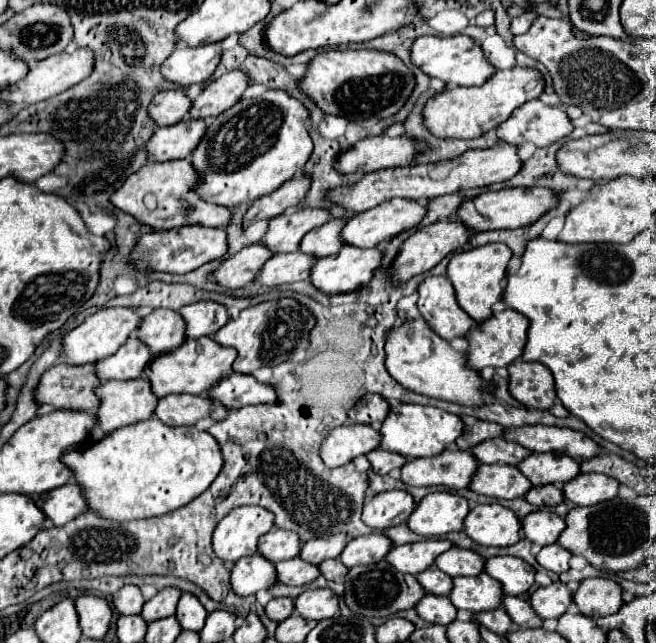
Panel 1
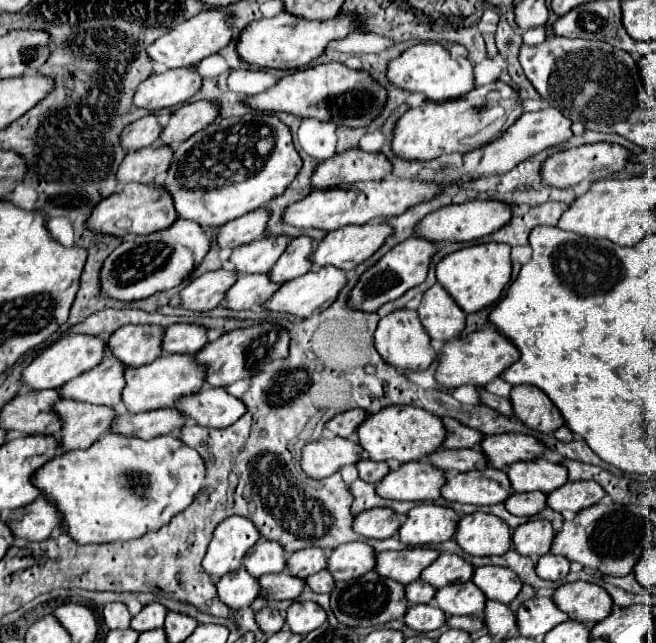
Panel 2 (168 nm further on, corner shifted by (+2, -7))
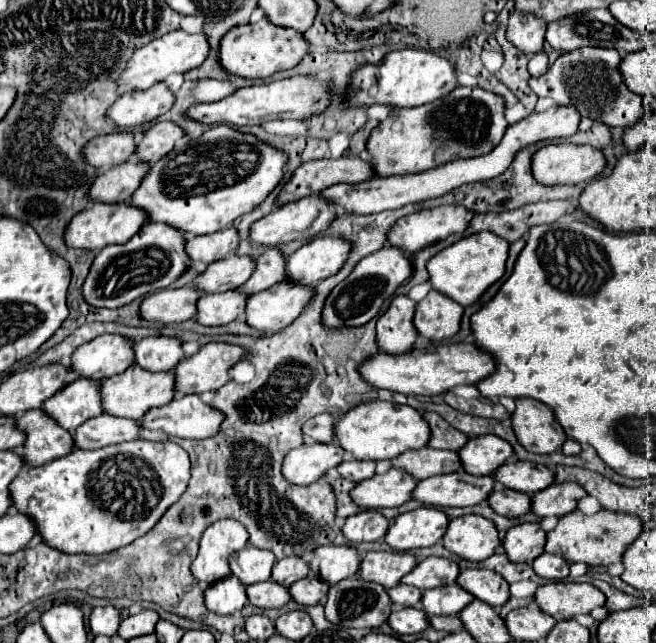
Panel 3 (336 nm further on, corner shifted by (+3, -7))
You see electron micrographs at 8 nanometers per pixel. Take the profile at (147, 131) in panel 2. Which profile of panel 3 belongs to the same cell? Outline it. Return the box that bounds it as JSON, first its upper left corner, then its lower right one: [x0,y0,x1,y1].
[82,132,136,170]

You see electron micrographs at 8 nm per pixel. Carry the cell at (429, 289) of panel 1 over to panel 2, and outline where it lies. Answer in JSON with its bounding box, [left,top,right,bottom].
[417,284,465,354]

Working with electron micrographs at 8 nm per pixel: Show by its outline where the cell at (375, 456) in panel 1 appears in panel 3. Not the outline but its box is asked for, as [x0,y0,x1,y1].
[336,460,376,482]

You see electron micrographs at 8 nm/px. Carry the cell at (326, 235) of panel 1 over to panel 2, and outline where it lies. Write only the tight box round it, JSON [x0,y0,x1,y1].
[269,236,315,282]

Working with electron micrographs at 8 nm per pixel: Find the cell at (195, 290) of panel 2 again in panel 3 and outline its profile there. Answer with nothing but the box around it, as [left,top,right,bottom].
[140,288,200,324]

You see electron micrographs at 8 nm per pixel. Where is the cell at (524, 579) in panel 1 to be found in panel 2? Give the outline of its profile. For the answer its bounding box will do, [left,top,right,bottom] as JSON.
[473,566,523,604]

